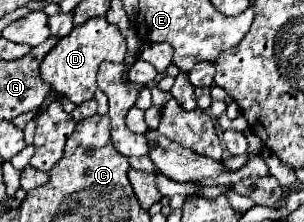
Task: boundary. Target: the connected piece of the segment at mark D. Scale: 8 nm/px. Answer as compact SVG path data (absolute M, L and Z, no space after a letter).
M104 17L88 19L82 25L76 25L68 37L62 37L56 47L44 57L40 65L42 81L52 87L54 93L64 95L68 101L80 105L94 97L96 91L96 73L102 61L122 63L126 55L126 41L120 35L116 25L110 25Z

